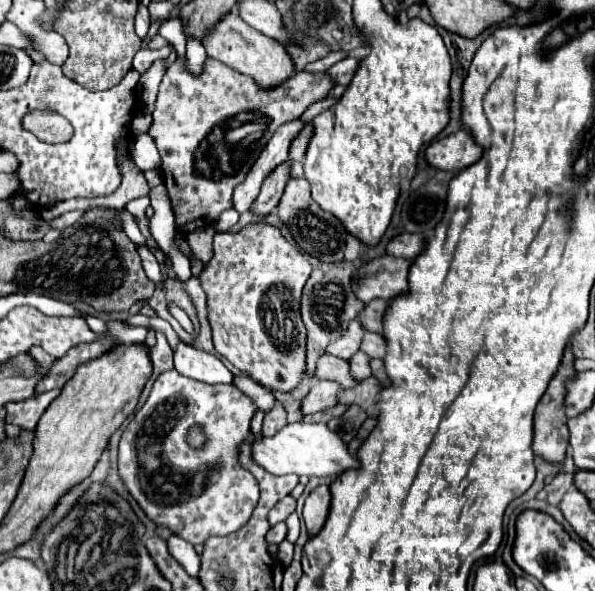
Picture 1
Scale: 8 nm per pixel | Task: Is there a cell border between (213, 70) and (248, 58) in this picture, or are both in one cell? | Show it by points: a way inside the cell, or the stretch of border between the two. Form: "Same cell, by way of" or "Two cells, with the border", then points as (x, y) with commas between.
Two cells, with the border (207, 58), (221, 61), (228, 67), (250, 76), (261, 90), (274, 90), (281, 87), (284, 83), (289, 82), (297, 73)

